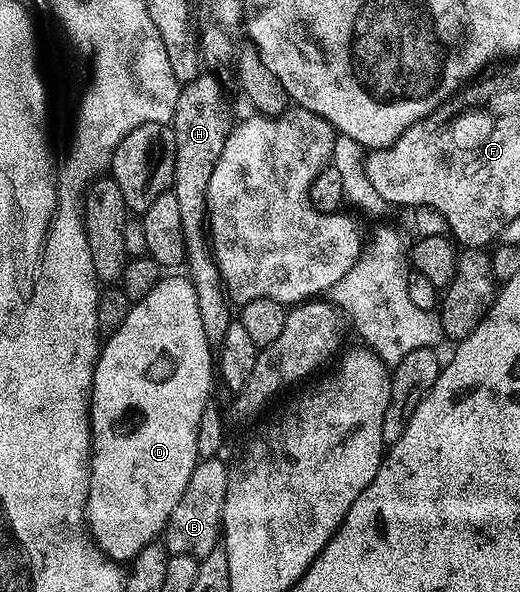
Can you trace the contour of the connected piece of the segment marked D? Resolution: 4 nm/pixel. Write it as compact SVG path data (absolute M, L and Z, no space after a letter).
M186 275L160 276L157 287L145 295L145 299L132 304L129 315L125 315L125 323L117 327L117 335L106 338L99 350L99 362L93 371L93 391L91 392L91 478L89 479L89 495L87 496L87 524L100 549L112 560L120 563L131 563L135 556L162 534L167 528L169 515L173 515L173 507L177 507L181 495L185 495L185 487L189 484L189 475L193 475L201 458L197 451L197 423L201 423L201 411L212 400L211 377L213 381L213 346L205 339L205 330L201 328L201 311L197 311L197 291L193 291L191 278Z

